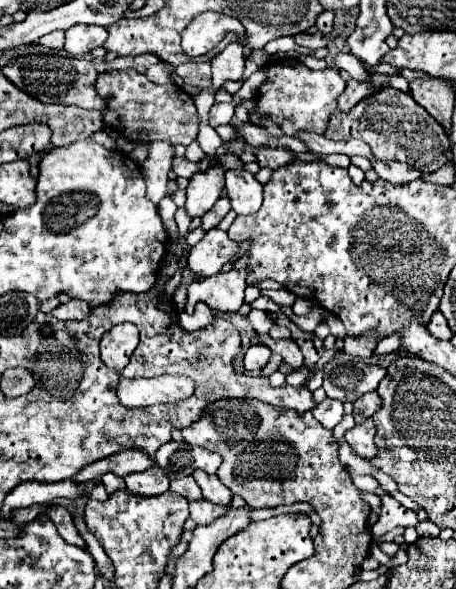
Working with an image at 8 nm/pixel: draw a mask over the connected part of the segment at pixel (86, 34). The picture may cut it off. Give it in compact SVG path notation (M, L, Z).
M74 25L66 31L64 49L72 55L84 55L94 47L102 47L108 39L108 29L98 25Z

